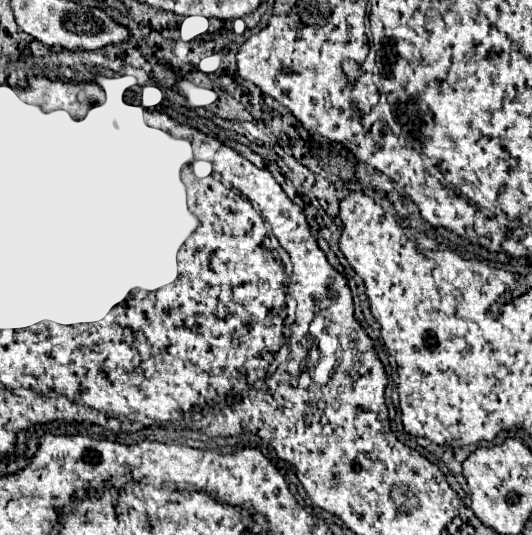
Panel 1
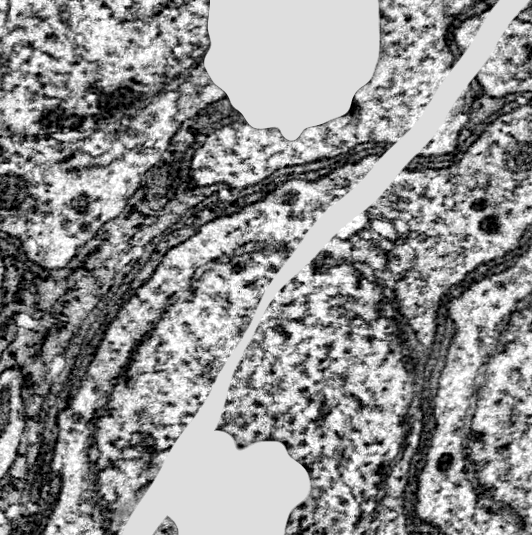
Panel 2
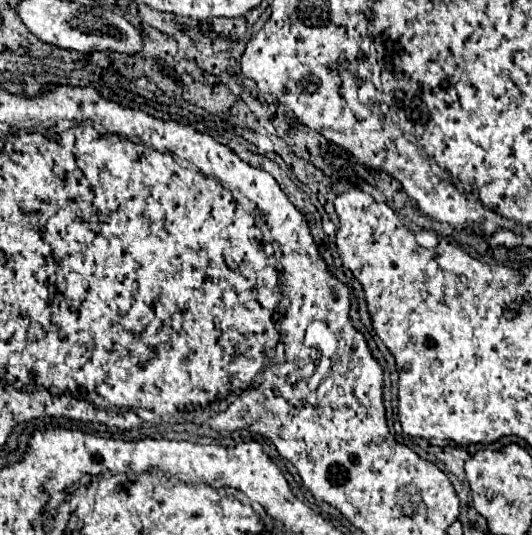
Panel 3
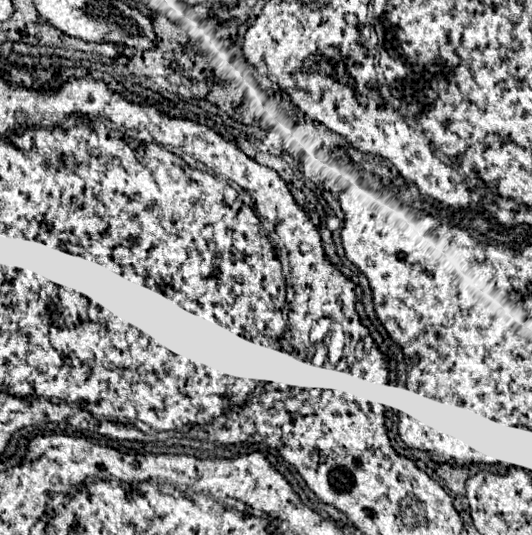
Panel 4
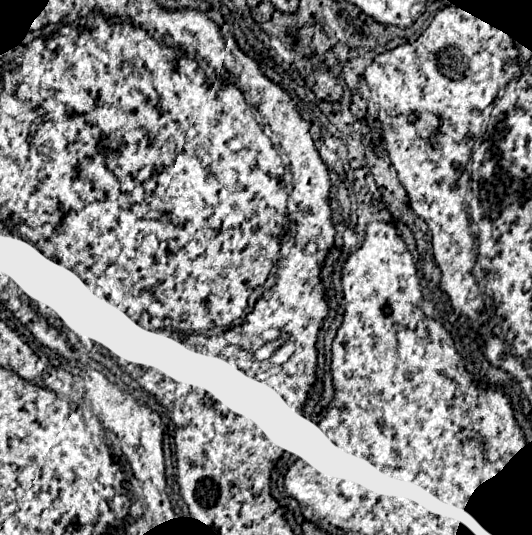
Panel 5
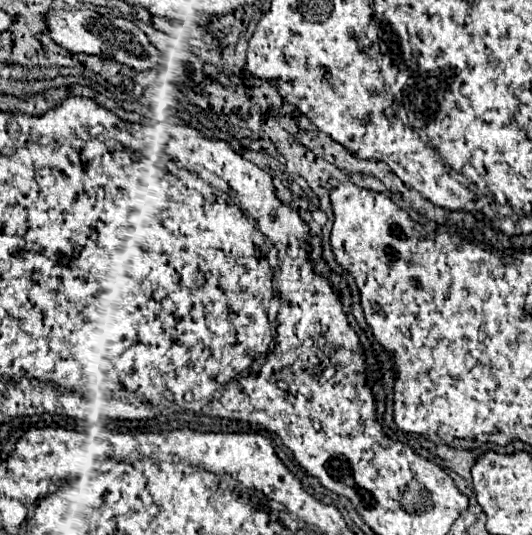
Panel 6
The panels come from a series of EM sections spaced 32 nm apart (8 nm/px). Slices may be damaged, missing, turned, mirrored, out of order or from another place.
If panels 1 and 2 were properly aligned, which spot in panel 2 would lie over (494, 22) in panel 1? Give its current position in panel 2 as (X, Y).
(35, 11)

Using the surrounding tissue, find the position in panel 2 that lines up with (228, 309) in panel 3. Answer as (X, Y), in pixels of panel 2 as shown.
(308, 312)

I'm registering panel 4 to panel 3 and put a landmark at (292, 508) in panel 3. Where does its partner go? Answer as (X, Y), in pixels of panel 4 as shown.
(296, 514)

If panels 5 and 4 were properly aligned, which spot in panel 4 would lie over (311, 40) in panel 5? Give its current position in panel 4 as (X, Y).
(190, 63)

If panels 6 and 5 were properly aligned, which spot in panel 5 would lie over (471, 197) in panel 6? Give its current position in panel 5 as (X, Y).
(482, 306)

